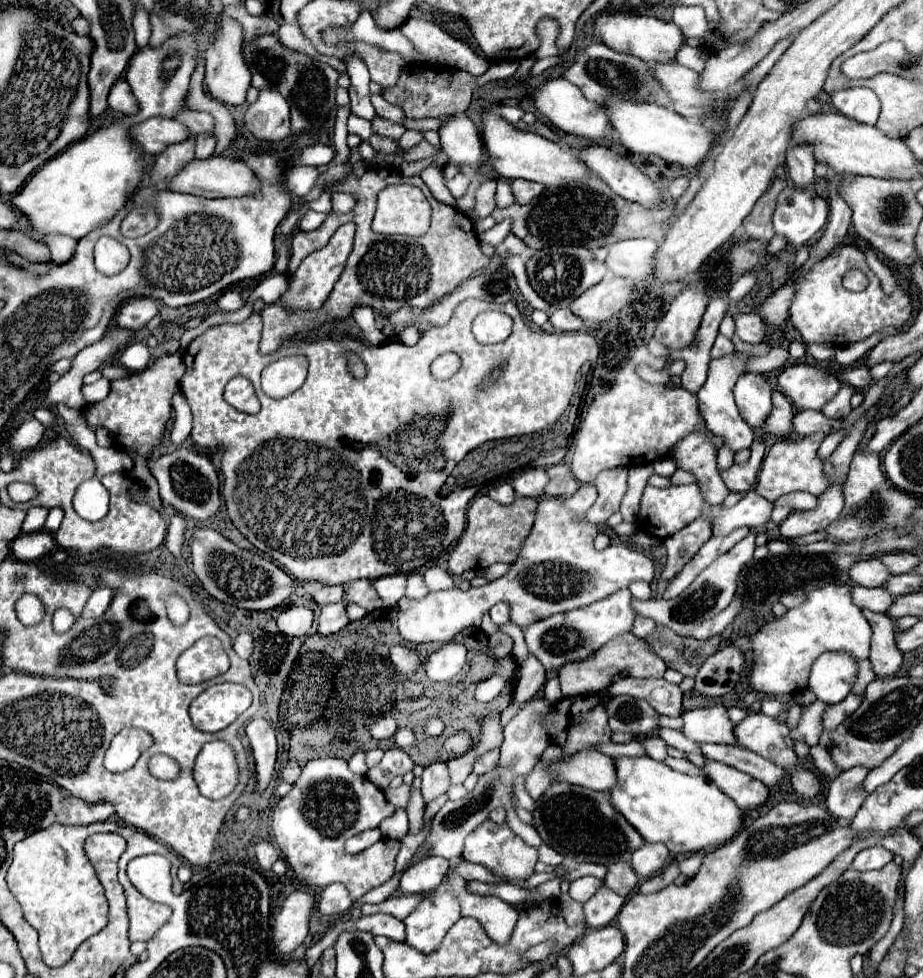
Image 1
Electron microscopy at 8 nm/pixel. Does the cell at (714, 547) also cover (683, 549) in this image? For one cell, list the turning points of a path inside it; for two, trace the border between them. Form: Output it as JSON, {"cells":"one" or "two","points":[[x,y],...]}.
{"cells":"two","points":[[663,597],[669,582],[672,582],[672,579],[677,577],[683,566],[695,556],[699,548],[712,536]]}

